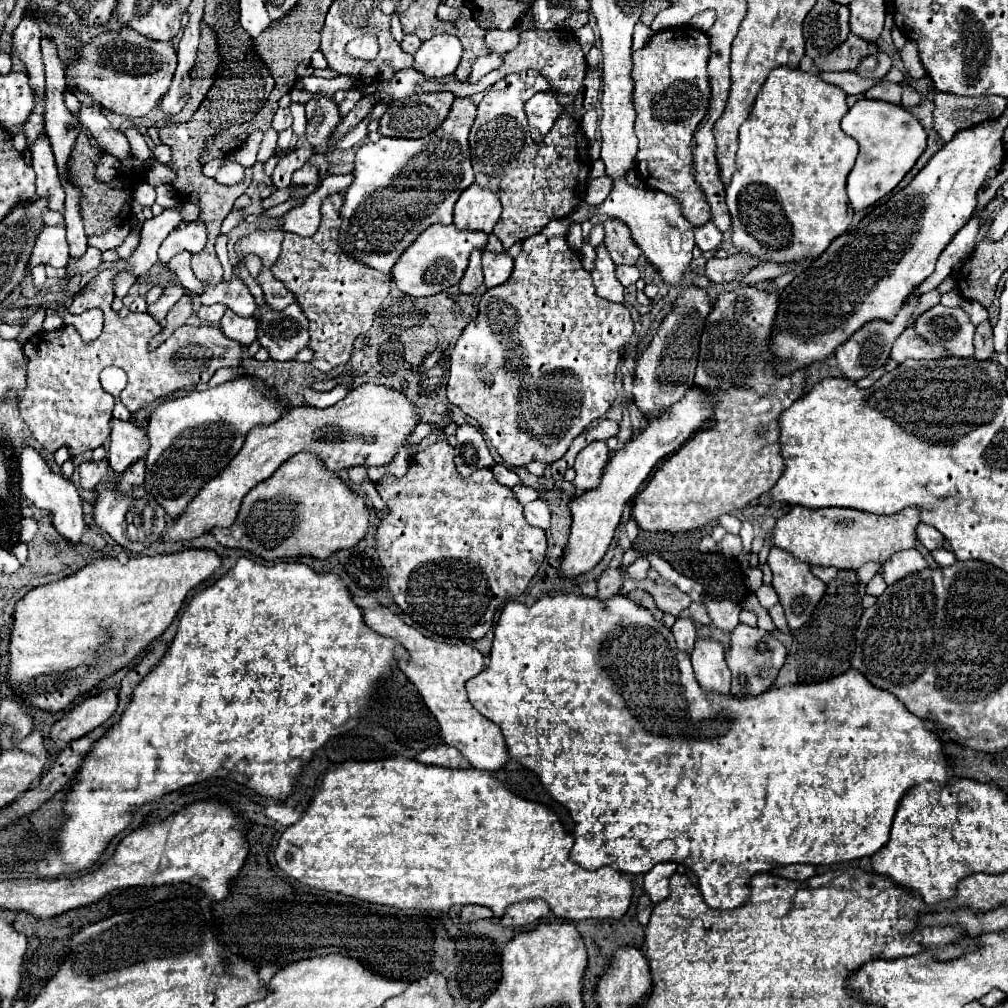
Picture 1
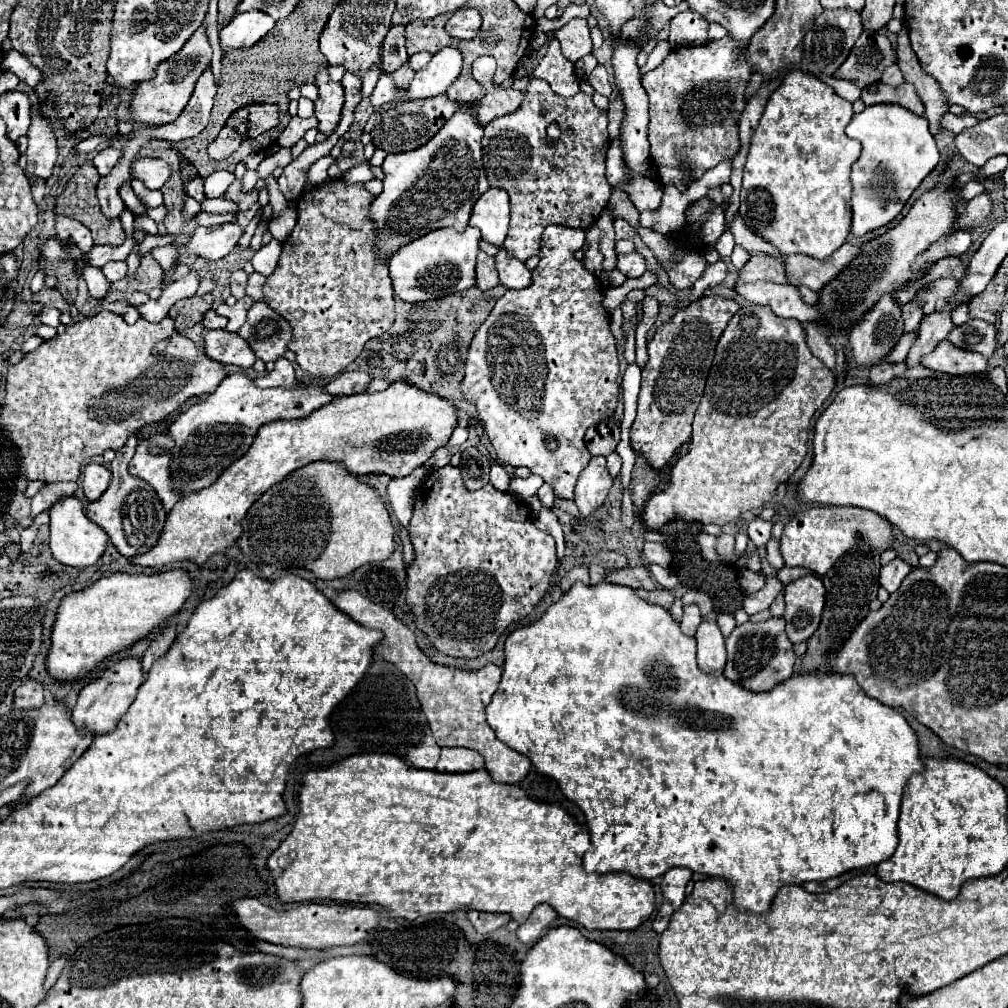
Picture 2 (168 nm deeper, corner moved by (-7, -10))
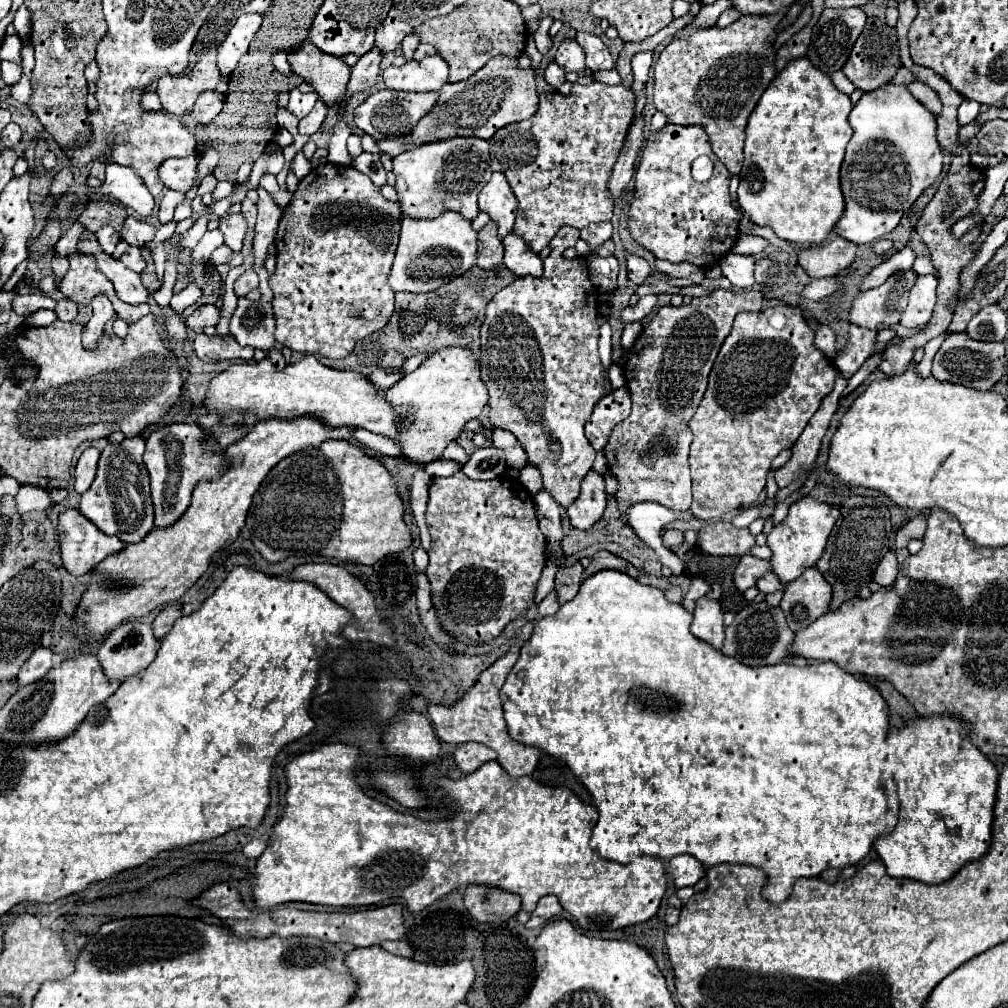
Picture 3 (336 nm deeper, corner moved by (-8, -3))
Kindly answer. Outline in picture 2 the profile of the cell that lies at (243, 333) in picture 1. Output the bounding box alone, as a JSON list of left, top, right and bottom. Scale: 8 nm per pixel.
[204,329,256,369]

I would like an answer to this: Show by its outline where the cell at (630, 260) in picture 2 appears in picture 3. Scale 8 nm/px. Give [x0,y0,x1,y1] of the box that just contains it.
[627,256,651,284]

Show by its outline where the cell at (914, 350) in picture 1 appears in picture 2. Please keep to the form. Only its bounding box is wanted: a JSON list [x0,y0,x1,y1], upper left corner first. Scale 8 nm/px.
[922,341,988,375]

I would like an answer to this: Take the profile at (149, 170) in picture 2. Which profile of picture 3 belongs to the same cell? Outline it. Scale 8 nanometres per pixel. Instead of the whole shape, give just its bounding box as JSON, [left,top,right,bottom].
[159,156,199,192]

